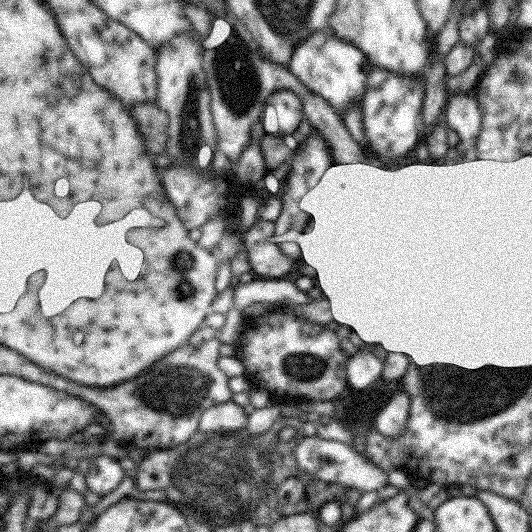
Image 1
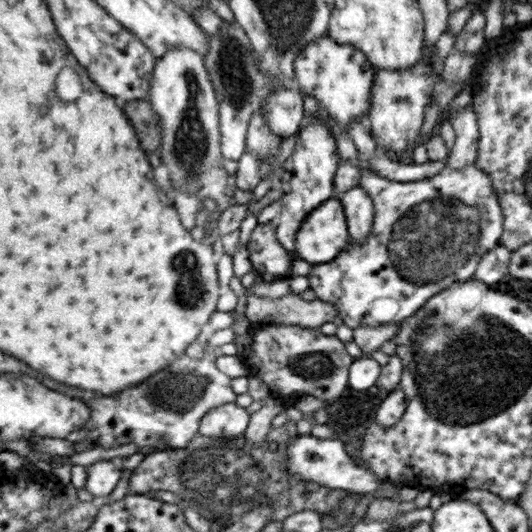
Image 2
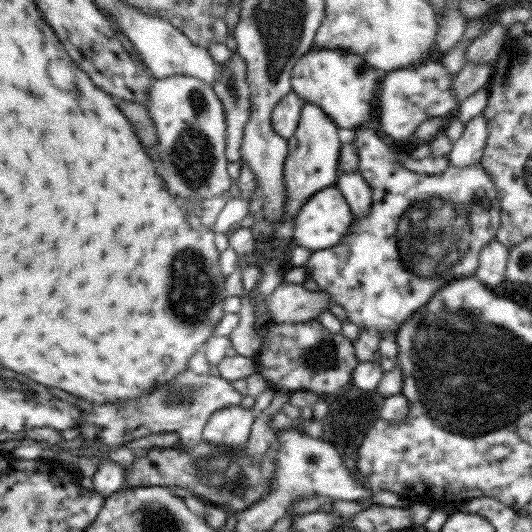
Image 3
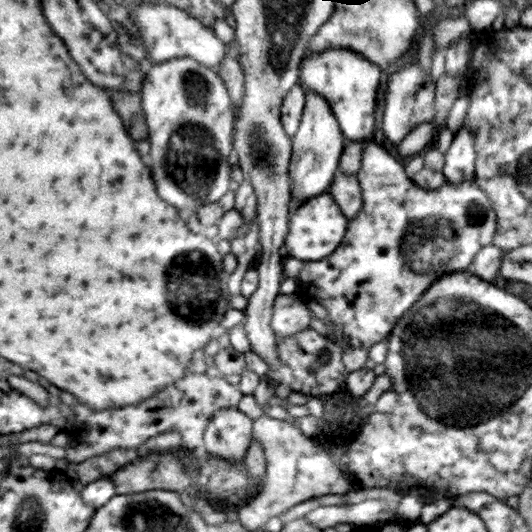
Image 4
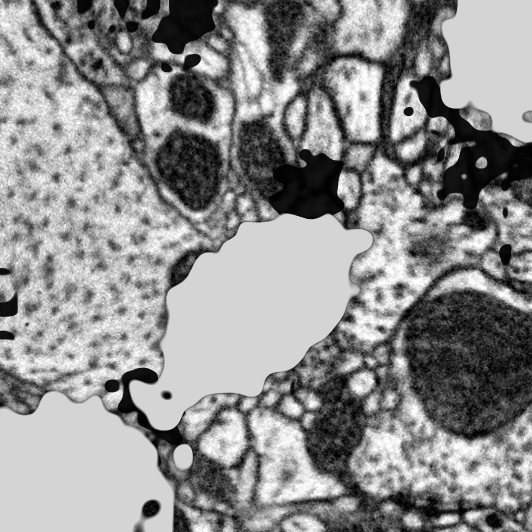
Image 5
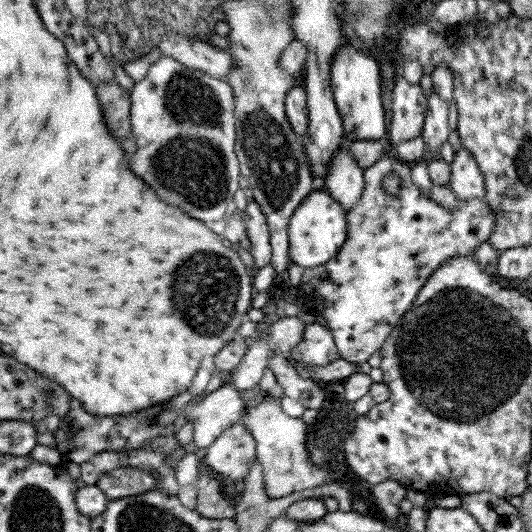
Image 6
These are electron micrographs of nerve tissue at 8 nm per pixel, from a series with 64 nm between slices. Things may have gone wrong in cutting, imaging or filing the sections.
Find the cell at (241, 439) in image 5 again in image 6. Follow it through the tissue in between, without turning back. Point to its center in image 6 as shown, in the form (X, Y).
(233, 453)

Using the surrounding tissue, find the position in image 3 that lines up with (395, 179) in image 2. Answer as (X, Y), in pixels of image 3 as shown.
(398, 169)

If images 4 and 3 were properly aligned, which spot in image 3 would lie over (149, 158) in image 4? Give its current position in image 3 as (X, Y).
(153, 157)

